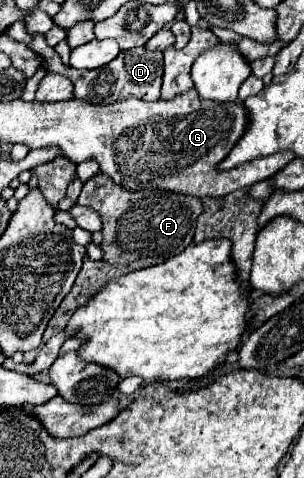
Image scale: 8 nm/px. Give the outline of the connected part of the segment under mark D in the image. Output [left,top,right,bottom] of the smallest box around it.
[43,48,163,104]

